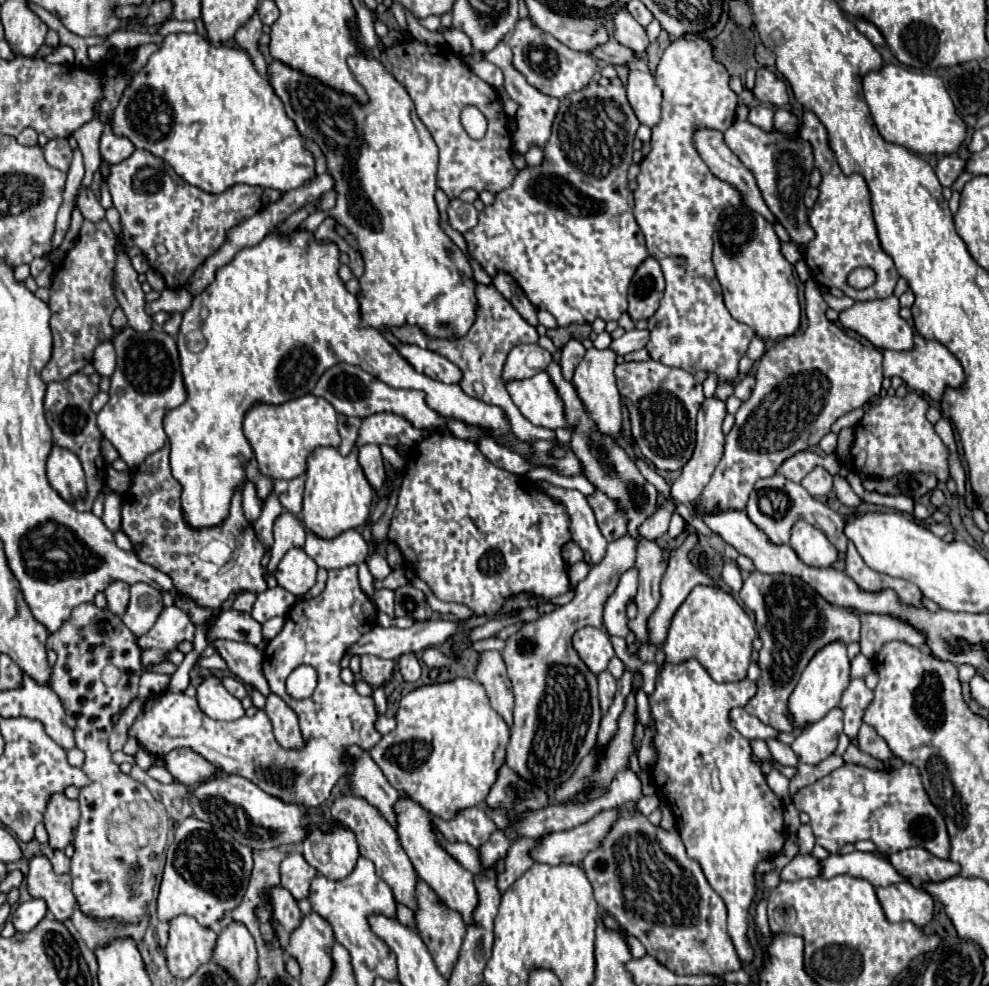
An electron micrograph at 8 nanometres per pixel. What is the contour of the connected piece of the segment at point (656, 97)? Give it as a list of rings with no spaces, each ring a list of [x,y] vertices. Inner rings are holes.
[[[630,72],[628,84],[628,102],[632,104],[640,124],[654,128],[660,122],[662,112],[662,90],[654,82],[650,72]]]

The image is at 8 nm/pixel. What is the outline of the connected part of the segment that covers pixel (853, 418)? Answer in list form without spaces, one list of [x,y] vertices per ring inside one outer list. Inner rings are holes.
[[[858,408],[858,410],[852,410],[852,412],[844,414],[842,418],[838,418],[838,420],[834,422],[834,426],[832,426],[832,432],[840,432],[842,428],[856,426],[856,424],[862,420],[862,416],[864,416],[864,410],[862,410],[862,408]]]

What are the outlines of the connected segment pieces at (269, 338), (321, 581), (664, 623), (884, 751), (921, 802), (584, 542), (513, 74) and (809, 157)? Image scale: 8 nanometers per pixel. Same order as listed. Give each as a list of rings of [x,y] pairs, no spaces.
[[[298,228],[288,236],[268,234],[260,244],[238,250],[230,264],[218,268],[214,282],[200,296],[194,296],[192,306],[184,312],[176,344],[180,350],[180,366],[188,398],[166,414],[164,430],[170,440],[172,474],[182,484],[182,510],[190,526],[202,528],[220,524],[228,516],[234,488],[242,486],[246,480],[244,466],[254,456],[243,432],[246,410],[254,402],[282,404],[312,392],[324,370],[336,362],[358,364],[392,388],[424,390],[428,406],[438,414],[488,428],[498,442],[528,456],[528,446],[510,432],[508,420],[498,406],[476,402],[476,398],[468,398],[460,386],[436,382],[418,374],[376,328],[360,326],[358,300],[338,278],[338,256],[340,250],[334,242],[318,242],[310,230]]]
[[[319,568],[317,572],[317,583],[315,586],[306,594],[306,596],[302,596],[302,598],[314,598],[314,596],[318,596],[322,590],[324,590],[327,580],[327,570],[323,568]]]
[[[688,532],[686,538],[682,540],[682,544],[678,548],[672,548],[672,552],[668,554],[668,568],[666,568],[662,584],[660,584],[660,602],[658,602],[656,610],[652,612],[652,616],[648,618],[648,644],[662,646],[662,642],[668,636],[668,628],[670,628],[670,622],[672,622],[676,610],[680,608],[680,604],[686,600],[686,596],[690,594],[690,590],[694,586],[698,586],[698,584],[714,584],[704,572],[700,572],[692,564],[690,552],[694,550],[694,546],[698,546],[698,534],[696,532]]]
[[[862,724],[860,726],[860,732],[858,732],[858,746],[862,752],[870,754],[872,758],[876,760],[882,760],[882,762],[888,762],[894,754],[890,752],[888,744],[876,734],[876,730],[872,730],[872,726],[868,724]]]
[[[844,764],[822,780],[802,788],[792,802],[810,816],[816,842],[832,854],[848,842],[872,840],[880,854],[920,846],[938,858],[950,856],[944,818],[928,802],[928,794],[914,766],[904,764],[896,770],[870,770],[858,764]]]
[[[538,482],[540,490],[548,494],[552,500],[560,502],[566,508],[568,520],[570,520],[570,534],[572,540],[584,550],[584,560],[588,564],[596,564],[604,558],[606,554],[606,538],[600,534],[600,528],[596,524],[594,510],[590,508],[588,500],[584,494],[578,490],[568,490],[560,488],[548,482]]]
[[[500,40],[484,58],[486,58],[488,62],[496,64],[496,66],[504,72],[504,88],[506,88],[508,96],[518,104],[518,114],[516,114],[518,130],[516,130],[514,136],[512,136],[514,150],[516,150],[518,154],[526,154],[532,146],[544,148],[546,142],[548,142],[548,138],[550,138],[552,122],[554,122],[554,116],[556,116],[556,112],[558,112],[560,100],[542,94],[540,90],[536,90],[534,86],[530,86],[530,84],[526,82],[524,74],[520,74],[520,70],[516,70],[516,66],[512,64],[512,50],[510,50],[510,46],[506,44],[506,40]]]
[[[738,120],[724,132],[724,142],[754,174],[766,206],[788,230],[792,242],[800,246],[800,252],[804,252],[804,246],[814,238],[814,230],[808,226],[808,210],[804,206],[804,192],[808,188],[810,172],[814,170],[812,146],[806,146],[806,142],[802,144],[800,136],[790,136],[780,130],[766,132],[750,122]]]

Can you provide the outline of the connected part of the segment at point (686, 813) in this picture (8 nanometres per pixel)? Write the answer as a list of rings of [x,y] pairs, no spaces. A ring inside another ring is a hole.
[[[688,660],[682,664],[664,662],[664,666],[658,670],[658,676],[656,676],[656,690],[650,696],[650,712],[654,718],[652,728],[656,732],[652,746],[658,754],[656,764],[652,768],[652,778],[656,782],[658,792],[666,792],[670,810],[676,814],[674,816],[676,826],[688,856],[702,866],[706,880],[726,902],[728,932],[742,962],[752,960],[752,948],[748,944],[746,930],[748,930],[748,908],[754,898],[754,868],[760,860],[778,854],[786,840],[786,826],[782,816],[784,804],[768,788],[760,762],[752,758],[750,742],[730,722],[730,708],[746,706],[754,694],[756,694],[756,684],[752,680],[744,678],[740,682],[718,684],[700,666],[700,662]],[[714,768],[718,768],[718,776],[722,784],[720,792],[712,788]]]

